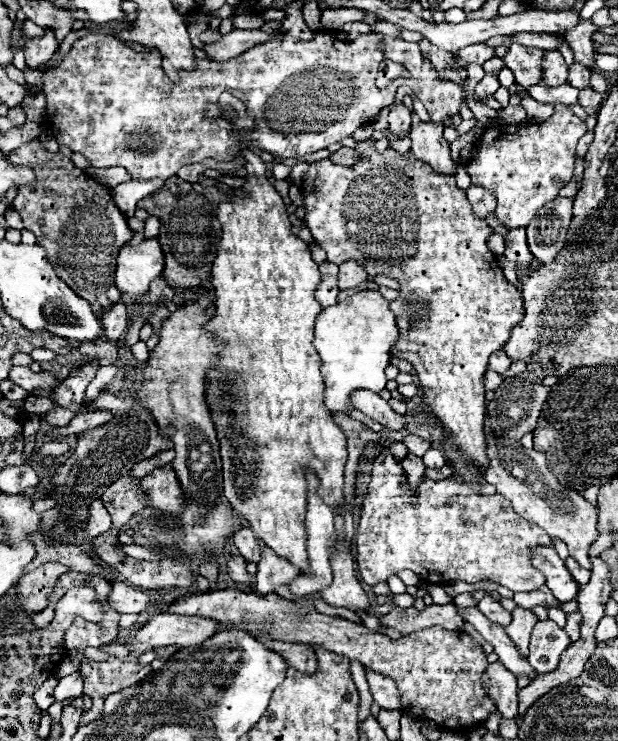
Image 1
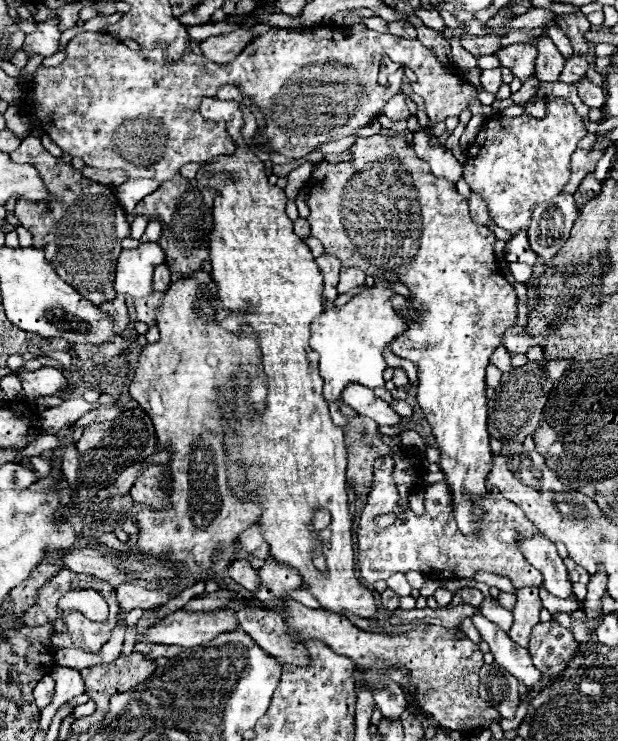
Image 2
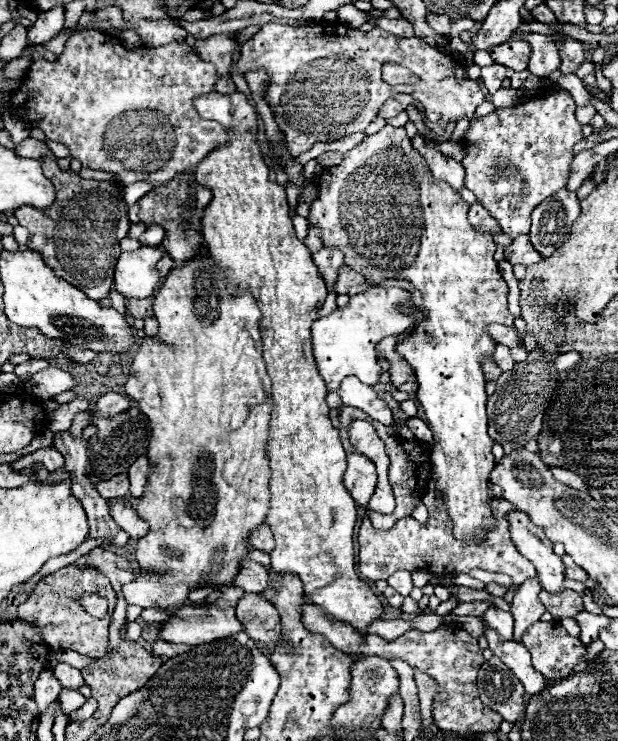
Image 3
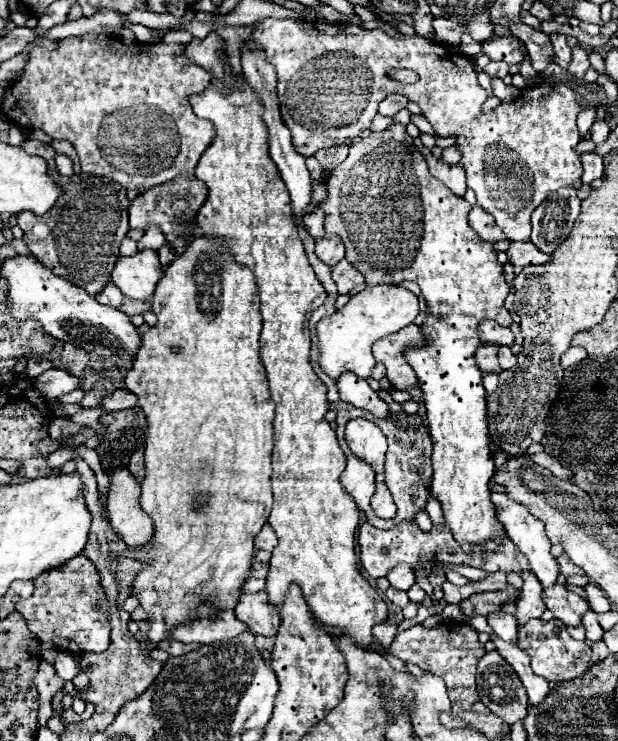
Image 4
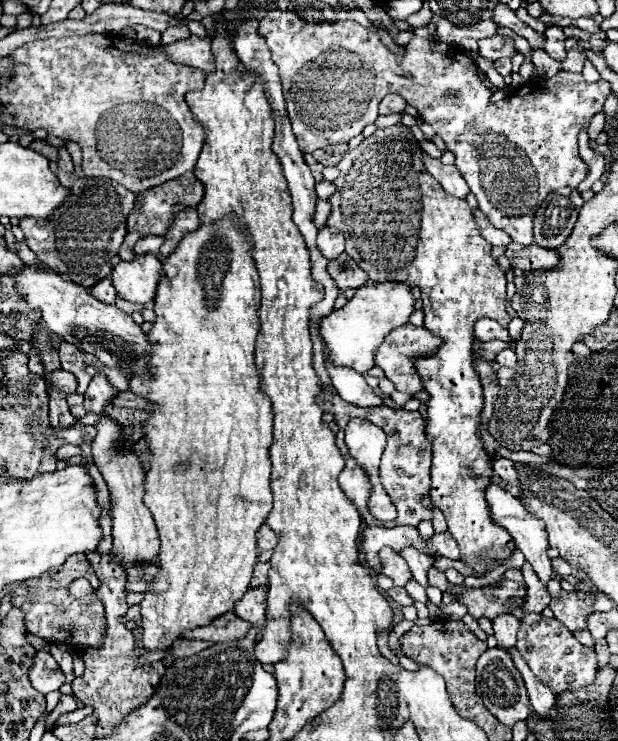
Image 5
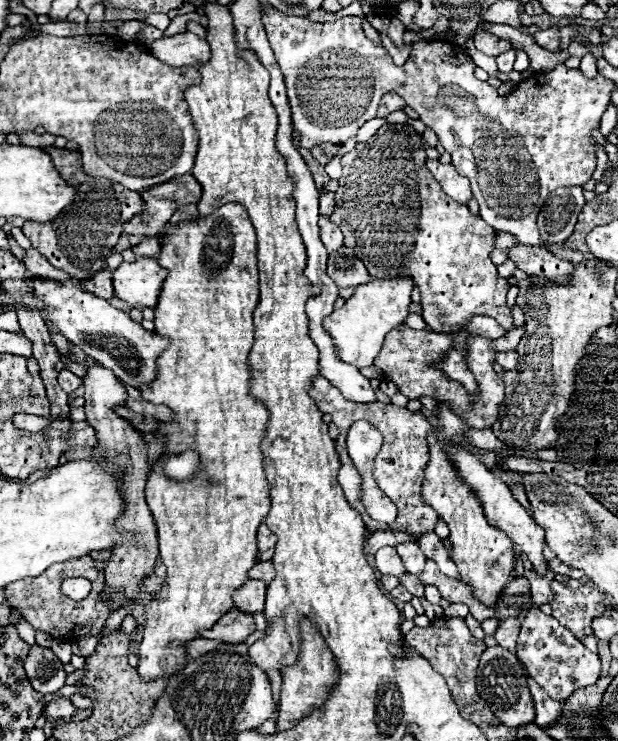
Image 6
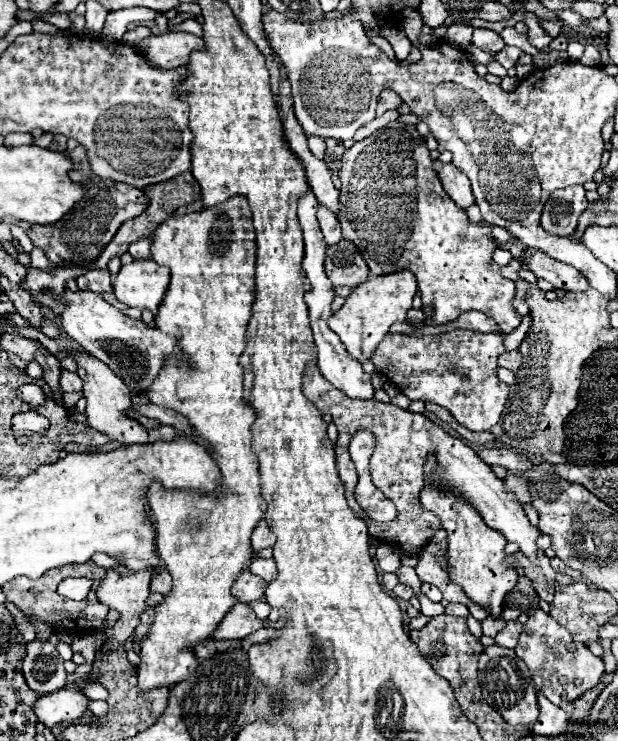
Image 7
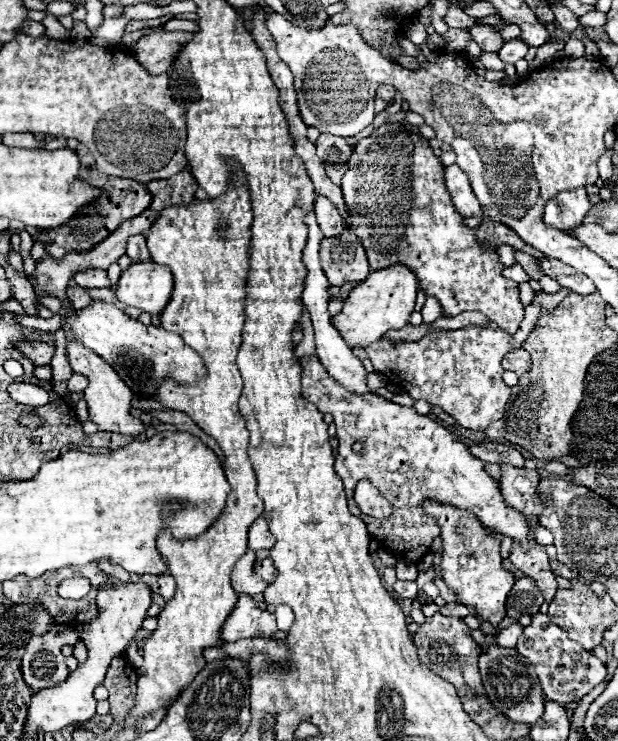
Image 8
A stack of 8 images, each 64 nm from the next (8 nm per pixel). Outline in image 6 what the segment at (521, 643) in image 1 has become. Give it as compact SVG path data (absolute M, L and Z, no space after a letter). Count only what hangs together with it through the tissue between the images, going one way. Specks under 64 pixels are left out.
M530 568L524 572L524 578L528 578L528 582L530 582L530 594L532 594L534 608L540 608L542 604L548 604L552 600L552 590L550 590L550 582L554 580L552 570L548 570L546 576L540 576Z

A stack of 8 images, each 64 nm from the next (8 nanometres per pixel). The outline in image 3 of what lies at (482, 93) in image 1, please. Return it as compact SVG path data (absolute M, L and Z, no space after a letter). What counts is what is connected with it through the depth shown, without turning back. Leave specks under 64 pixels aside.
M492 64L492 66L482 68L482 80L484 80L484 86L488 88L490 94L494 94L502 86L504 74L506 74L506 68L502 68L500 64Z

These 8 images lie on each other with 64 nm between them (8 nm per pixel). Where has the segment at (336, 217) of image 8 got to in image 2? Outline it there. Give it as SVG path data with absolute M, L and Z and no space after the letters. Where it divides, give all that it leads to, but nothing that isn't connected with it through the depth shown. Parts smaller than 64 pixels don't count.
M324 254L320 258L316 258L318 266L320 266L320 272L324 276L324 292L322 292L322 300L324 304L328 302L334 302L336 296L338 296L338 290L336 290L336 284L338 284L338 272L340 272L340 260L330 256L330 254Z

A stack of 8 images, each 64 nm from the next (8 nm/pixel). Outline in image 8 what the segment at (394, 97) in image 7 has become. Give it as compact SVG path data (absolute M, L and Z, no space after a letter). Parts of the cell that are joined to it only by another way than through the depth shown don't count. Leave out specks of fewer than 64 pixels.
M380 86L376 92L376 114L384 112L388 108L388 104L394 104L394 86Z

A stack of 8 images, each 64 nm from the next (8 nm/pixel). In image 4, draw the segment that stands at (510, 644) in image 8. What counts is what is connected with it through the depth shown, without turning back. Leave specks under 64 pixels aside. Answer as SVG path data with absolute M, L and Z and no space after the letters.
M506 612L488 614L488 624L498 638L502 638L506 642L516 642L518 628L516 628L516 618L512 614L506 614Z

